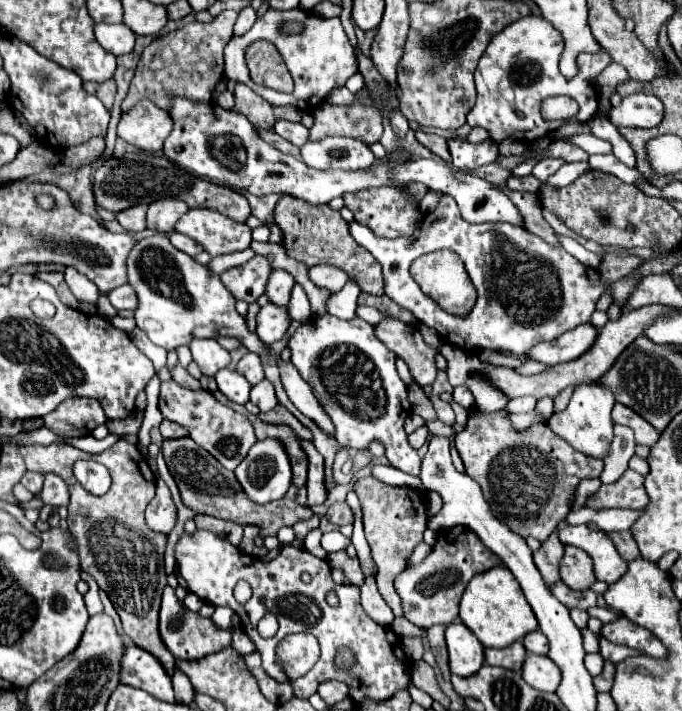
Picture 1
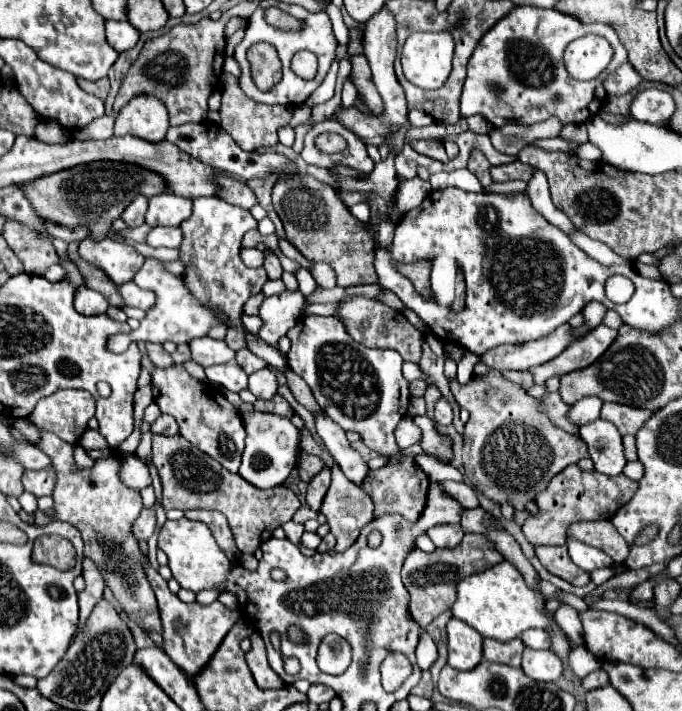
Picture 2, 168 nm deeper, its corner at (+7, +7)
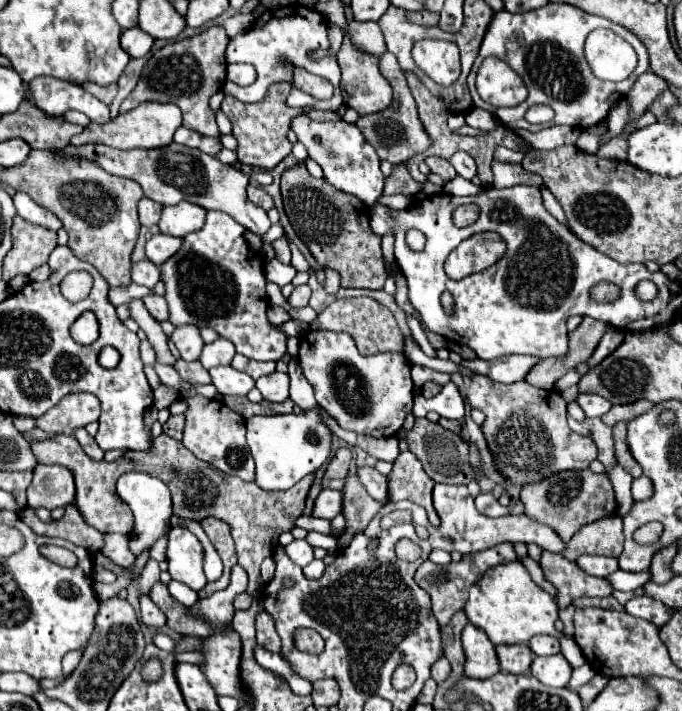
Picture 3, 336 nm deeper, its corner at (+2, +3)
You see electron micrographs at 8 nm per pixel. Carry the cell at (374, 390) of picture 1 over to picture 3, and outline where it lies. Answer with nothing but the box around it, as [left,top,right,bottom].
[298,330,414,438]

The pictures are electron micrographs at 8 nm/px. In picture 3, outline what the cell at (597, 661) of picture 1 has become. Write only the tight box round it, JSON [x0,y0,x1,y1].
[570,664,594,690]

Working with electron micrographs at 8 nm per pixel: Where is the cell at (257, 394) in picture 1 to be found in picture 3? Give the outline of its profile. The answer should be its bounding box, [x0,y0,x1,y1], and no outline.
[256,372,288,402]

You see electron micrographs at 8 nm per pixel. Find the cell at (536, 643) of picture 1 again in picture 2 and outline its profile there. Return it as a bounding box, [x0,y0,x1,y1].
[521,630,551,650]

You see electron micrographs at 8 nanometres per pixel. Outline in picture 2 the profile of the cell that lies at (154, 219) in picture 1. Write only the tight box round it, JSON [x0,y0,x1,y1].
[145,194,193,226]

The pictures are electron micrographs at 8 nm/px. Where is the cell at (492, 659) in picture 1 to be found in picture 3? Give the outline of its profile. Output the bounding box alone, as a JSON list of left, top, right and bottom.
[496,644,532,674]

